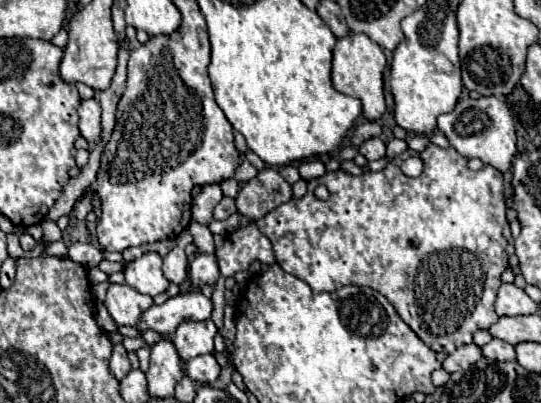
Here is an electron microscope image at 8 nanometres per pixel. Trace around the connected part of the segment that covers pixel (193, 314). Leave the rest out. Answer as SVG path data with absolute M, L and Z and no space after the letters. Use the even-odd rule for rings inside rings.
M200 290L182 292L162 306L150 306L138 324L138 330L144 332L148 328L158 334L172 336L182 322L204 322L212 314L212 300L206 298Z

